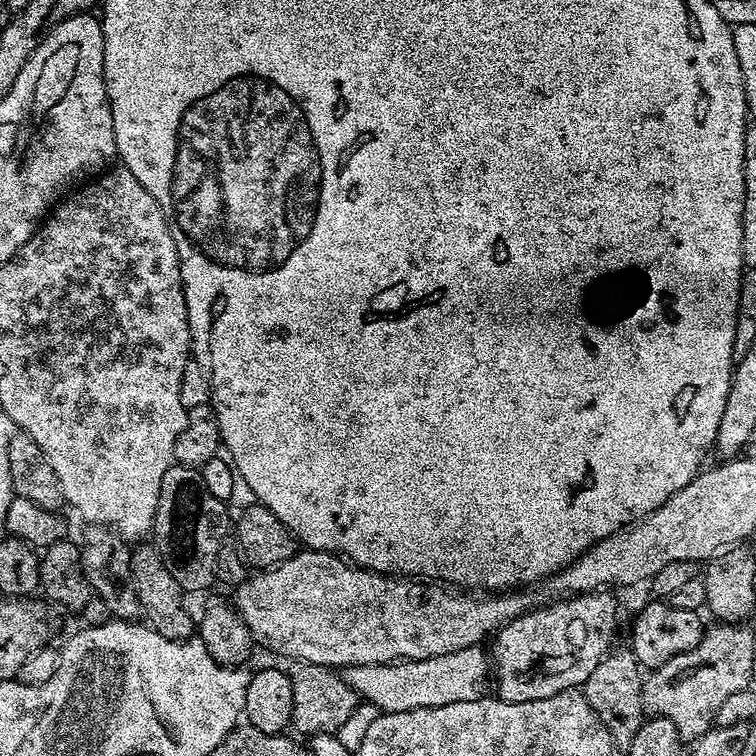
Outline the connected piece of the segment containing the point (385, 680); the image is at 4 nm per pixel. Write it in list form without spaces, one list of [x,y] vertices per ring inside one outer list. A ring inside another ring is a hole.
[[[477,646],[438,658],[397,660],[390,664],[359,664],[343,669],[342,675],[361,701],[372,703],[381,713],[479,700],[485,695],[484,679],[490,676],[490,656],[482,649]]]

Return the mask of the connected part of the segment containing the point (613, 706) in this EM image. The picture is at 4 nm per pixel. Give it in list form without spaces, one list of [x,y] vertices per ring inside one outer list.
[[[609,651],[608,655],[598,662],[598,666],[594,666],[594,674],[590,674],[590,678],[586,678],[582,691],[586,702],[604,723],[604,728],[612,735],[613,745],[617,749],[626,750],[630,746],[634,734],[638,734],[640,725],[646,719],[640,689],[642,672],[631,651],[616,651]]]

